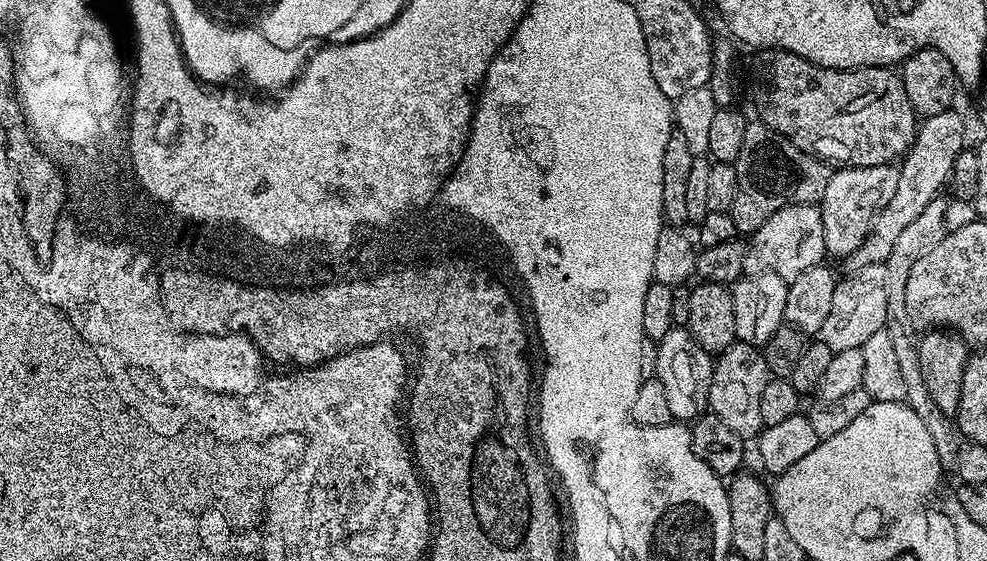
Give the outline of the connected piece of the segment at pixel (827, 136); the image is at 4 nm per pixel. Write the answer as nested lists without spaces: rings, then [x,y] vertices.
[[[781,48],[763,53],[756,68],[756,108],[765,125],[800,145],[806,152],[850,168],[869,168],[896,162],[916,141],[918,117],[906,98],[899,71],[883,68],[827,68]]]

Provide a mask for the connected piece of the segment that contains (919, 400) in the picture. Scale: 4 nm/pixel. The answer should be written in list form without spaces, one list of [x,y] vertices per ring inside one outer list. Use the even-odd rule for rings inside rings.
[[[937,198],[930,202],[930,206],[926,206],[926,210],[922,210],[922,214],[918,214],[918,218],[914,218],[914,222],[910,222],[910,226],[906,226],[906,230],[902,230],[901,237],[894,245],[894,250],[890,250],[890,258],[884,261],[886,266],[886,314],[888,315],[888,323],[886,330],[892,336],[894,342],[894,351],[898,357],[898,366],[902,369],[902,380],[906,382],[906,394],[904,400],[908,407],[914,410],[914,414],[918,414],[918,418],[922,418],[922,426],[926,426],[927,432],[930,434],[930,442],[934,442],[934,450],[938,450],[938,462],[941,469],[945,473],[955,473],[958,466],[958,450],[962,443],[962,437],[954,427],[953,421],[946,415],[942,414],[942,410],[938,410],[938,406],[934,406],[934,402],[930,398],[930,390],[926,390],[926,382],[922,382],[922,366],[918,366],[918,343],[917,329],[912,327],[912,319],[906,310],[906,278],[908,271],[912,269],[912,264],[918,262],[918,258],[930,254],[930,250],[936,249],[942,238],[946,238],[950,231],[950,223],[944,215],[948,212],[948,204],[944,198]]]

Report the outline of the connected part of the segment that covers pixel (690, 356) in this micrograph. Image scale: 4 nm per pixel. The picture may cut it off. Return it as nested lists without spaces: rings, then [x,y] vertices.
[[[673,326],[655,345],[655,375],[664,383],[673,417],[680,422],[692,422],[709,411],[710,382],[714,367],[713,353],[708,352],[684,326]]]

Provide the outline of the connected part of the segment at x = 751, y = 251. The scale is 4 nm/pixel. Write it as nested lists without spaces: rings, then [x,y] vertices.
[[[787,204],[778,210],[757,232],[751,233],[745,269],[776,272],[785,278],[795,278],[807,268],[815,268],[825,259],[823,216],[816,204]]]

